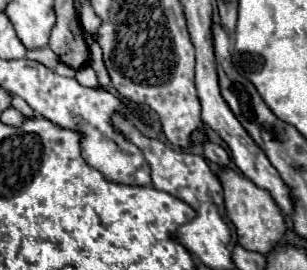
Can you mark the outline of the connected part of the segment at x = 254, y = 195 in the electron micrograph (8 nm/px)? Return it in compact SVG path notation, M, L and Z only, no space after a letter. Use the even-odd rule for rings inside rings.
M221 168L217 172L217 178L223 186L223 200L225 200L225 212L227 218L233 222L237 232L237 242L245 250L253 250L259 254L267 254L273 246L277 246L285 234L285 220L281 216L279 206L271 198L271 194L263 188L257 188L249 178L239 174L233 168Z

